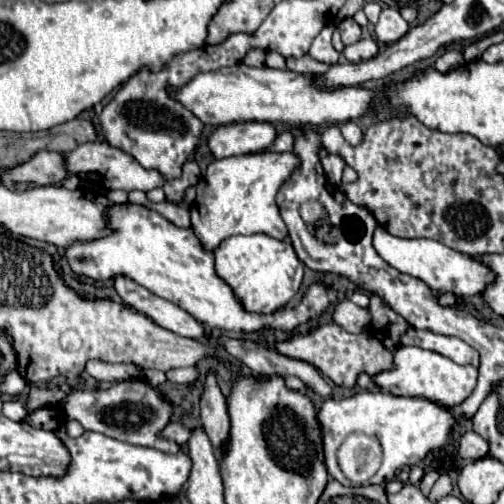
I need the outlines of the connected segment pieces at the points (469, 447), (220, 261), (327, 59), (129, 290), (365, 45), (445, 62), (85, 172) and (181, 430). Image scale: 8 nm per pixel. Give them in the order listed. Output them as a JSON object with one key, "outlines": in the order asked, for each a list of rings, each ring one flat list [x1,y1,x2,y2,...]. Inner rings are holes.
{"outlines":[[[465,432,461,442,459,442,459,456,467,458,467,460,479,460,485,458,489,454,487,450,487,442,475,434,475,432]],[[265,234,251,236,229,236,225,238,215,254,215,274,231,286,235,298,247,312,273,314,289,304,299,292,303,282,303,262,297,258,291,242,275,240]],[[327,24,319,36,313,40,311,44,311,50,309,50,309,56,317,62,323,62,323,64,337,64,339,62,339,52,333,48,331,44,331,34,333,34,333,24]],[[117,276,115,290,123,298,125,304,129,304,137,312,149,316,161,328,167,328,179,336,187,336,187,338,195,338,195,340,205,336,203,324,199,320,195,320,189,312,185,312,183,308,175,306,173,302,169,302,165,298,155,296,153,292,139,286,137,282,133,282,125,276]],[[369,38,369,40,359,40,359,42,351,44,351,46,345,46,341,54,343,54,343,56,349,60,349,62,359,64,359,62,371,60,371,58,373,58,377,52,379,52,377,42]],[[449,50,449,52,445,52,441,58,437,58,435,68,437,68,439,72,451,72,451,70,457,68,461,62,463,62,463,54,461,54,459,50]],[[87,142,87,144,79,144,75,150,65,154,65,170,69,176,79,176,83,180,93,180,93,182,113,182,113,190,121,188,121,190,153,190,163,186,163,176,155,170,145,170,135,158,131,158,129,154,125,154,119,148,109,146,107,142]],[[171,422,171,424,167,424,167,428,163,430,163,436,175,440,179,446,185,446,187,440,191,438,191,428,187,428,187,426,179,424,179,422]]]}

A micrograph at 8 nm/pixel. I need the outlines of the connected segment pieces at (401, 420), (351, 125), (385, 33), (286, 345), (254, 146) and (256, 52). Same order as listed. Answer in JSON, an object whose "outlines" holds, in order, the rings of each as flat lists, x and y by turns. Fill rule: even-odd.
{"outlines":[[[361,392,351,398,335,400,327,398,317,412,317,420,323,428,323,452,325,452,325,466,329,470,329,476,341,482,343,486,351,486,351,482,345,478,337,464,337,448,341,442,353,434,353,432,367,432,375,436,381,442,383,448,383,464,379,468,381,482,389,482,395,472,403,466,415,466,421,462,433,448,441,448,447,444,447,438,453,428,453,418,447,408,441,408,433,402,427,402,423,398,403,398,383,392]],[[347,122,347,124,341,124,339,126,341,128,341,134,343,134,343,138,349,142,349,144,359,144,361,142,361,128,355,124,355,122]],[[383,8,379,22,375,24,375,36,377,36,379,44,383,44,383,46,393,44,395,40,399,40,399,36,405,36,407,30,409,30,409,24,401,18,399,10]],[[333,322,319,324,311,332,295,334,289,340,283,340,283,342,259,340,259,344,263,344,265,348,275,348,283,356,313,364,325,376,329,376,337,386,343,386,343,388,353,388,357,384,357,376,361,372,375,376,375,372,385,372,385,370,393,368,393,354,389,350,385,350,383,344,373,334,369,334,369,332,351,334,351,332,343,330,341,326,337,326]],[[239,122,215,128,207,144,215,158,231,158,257,152,269,146,275,136,277,130,267,122]],[[251,48,251,52,247,52,247,56,241,60,241,64,253,66,253,68,265,68,265,50]]]}

